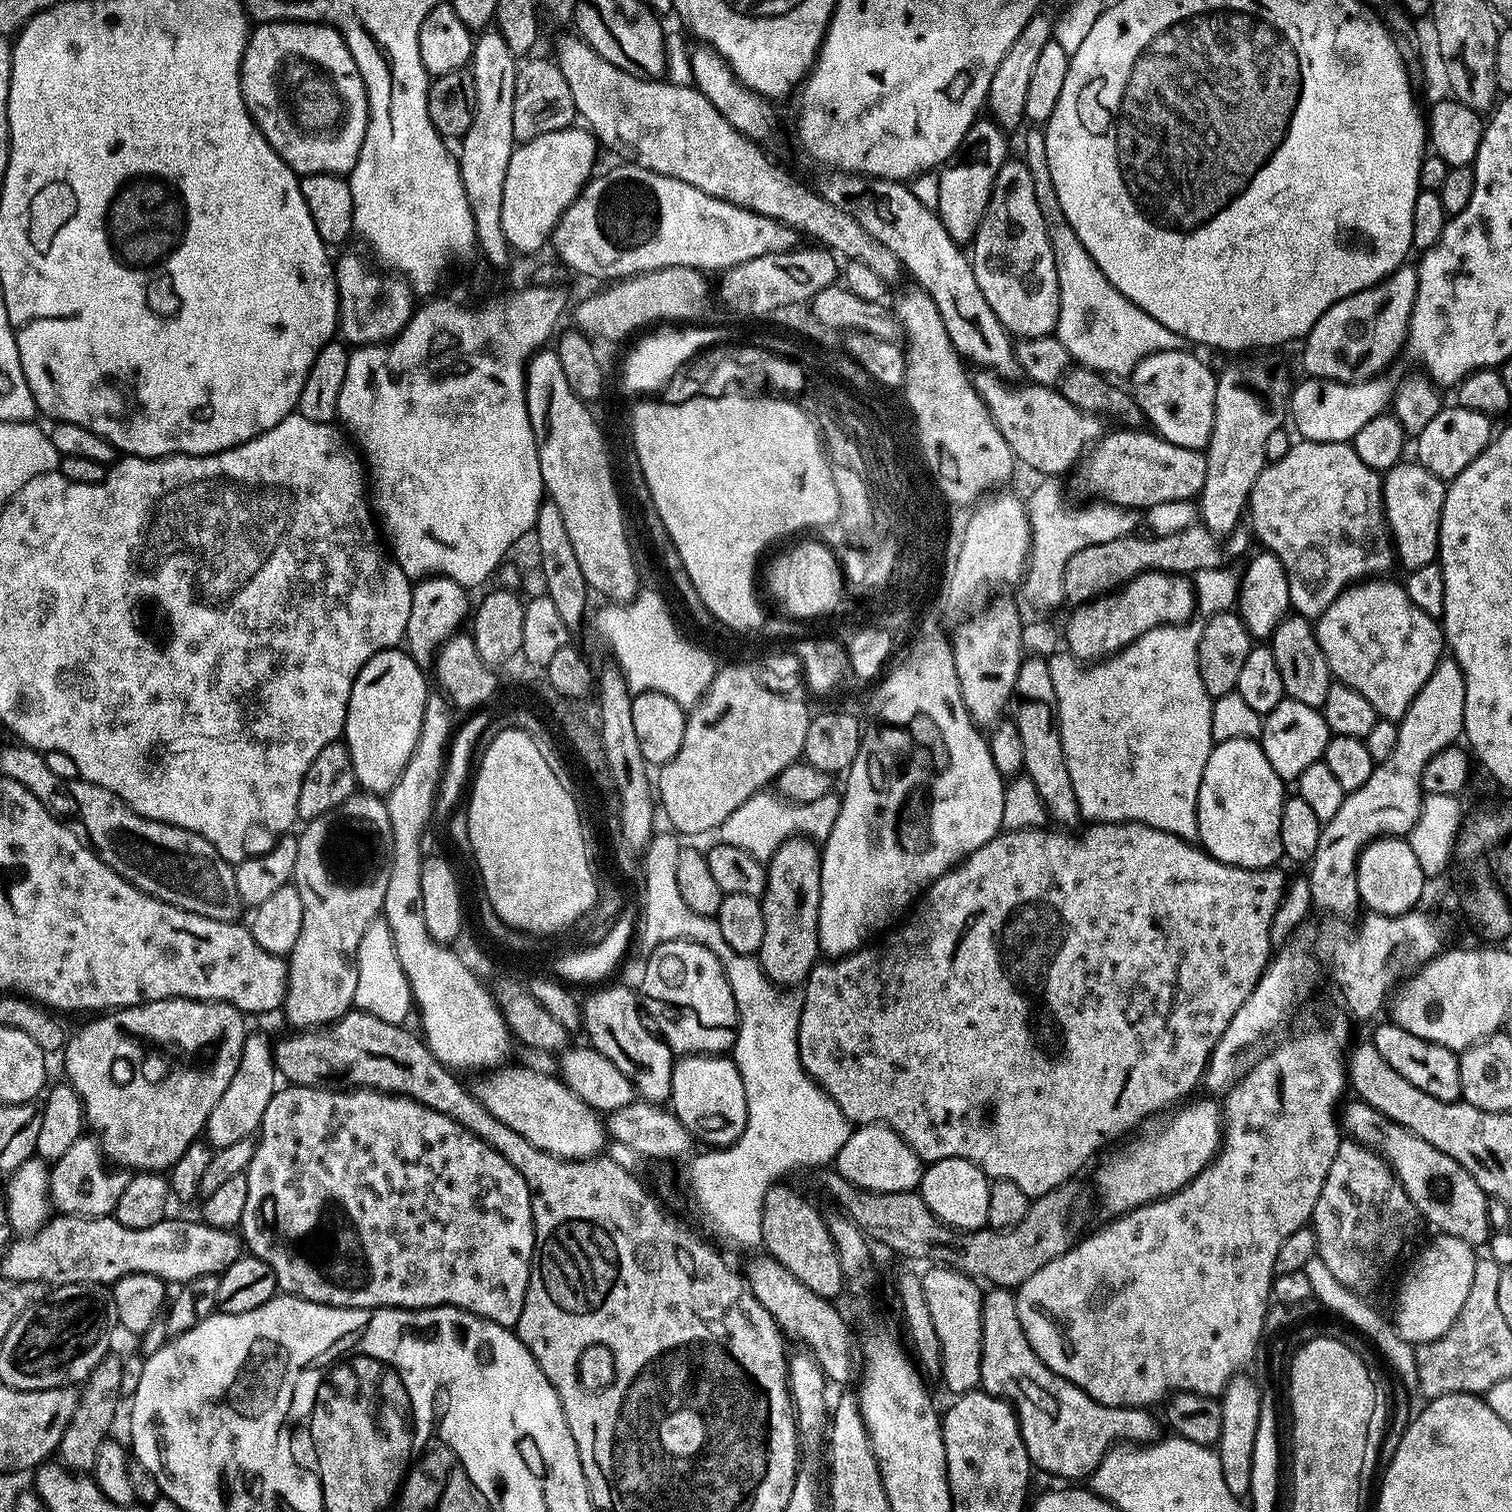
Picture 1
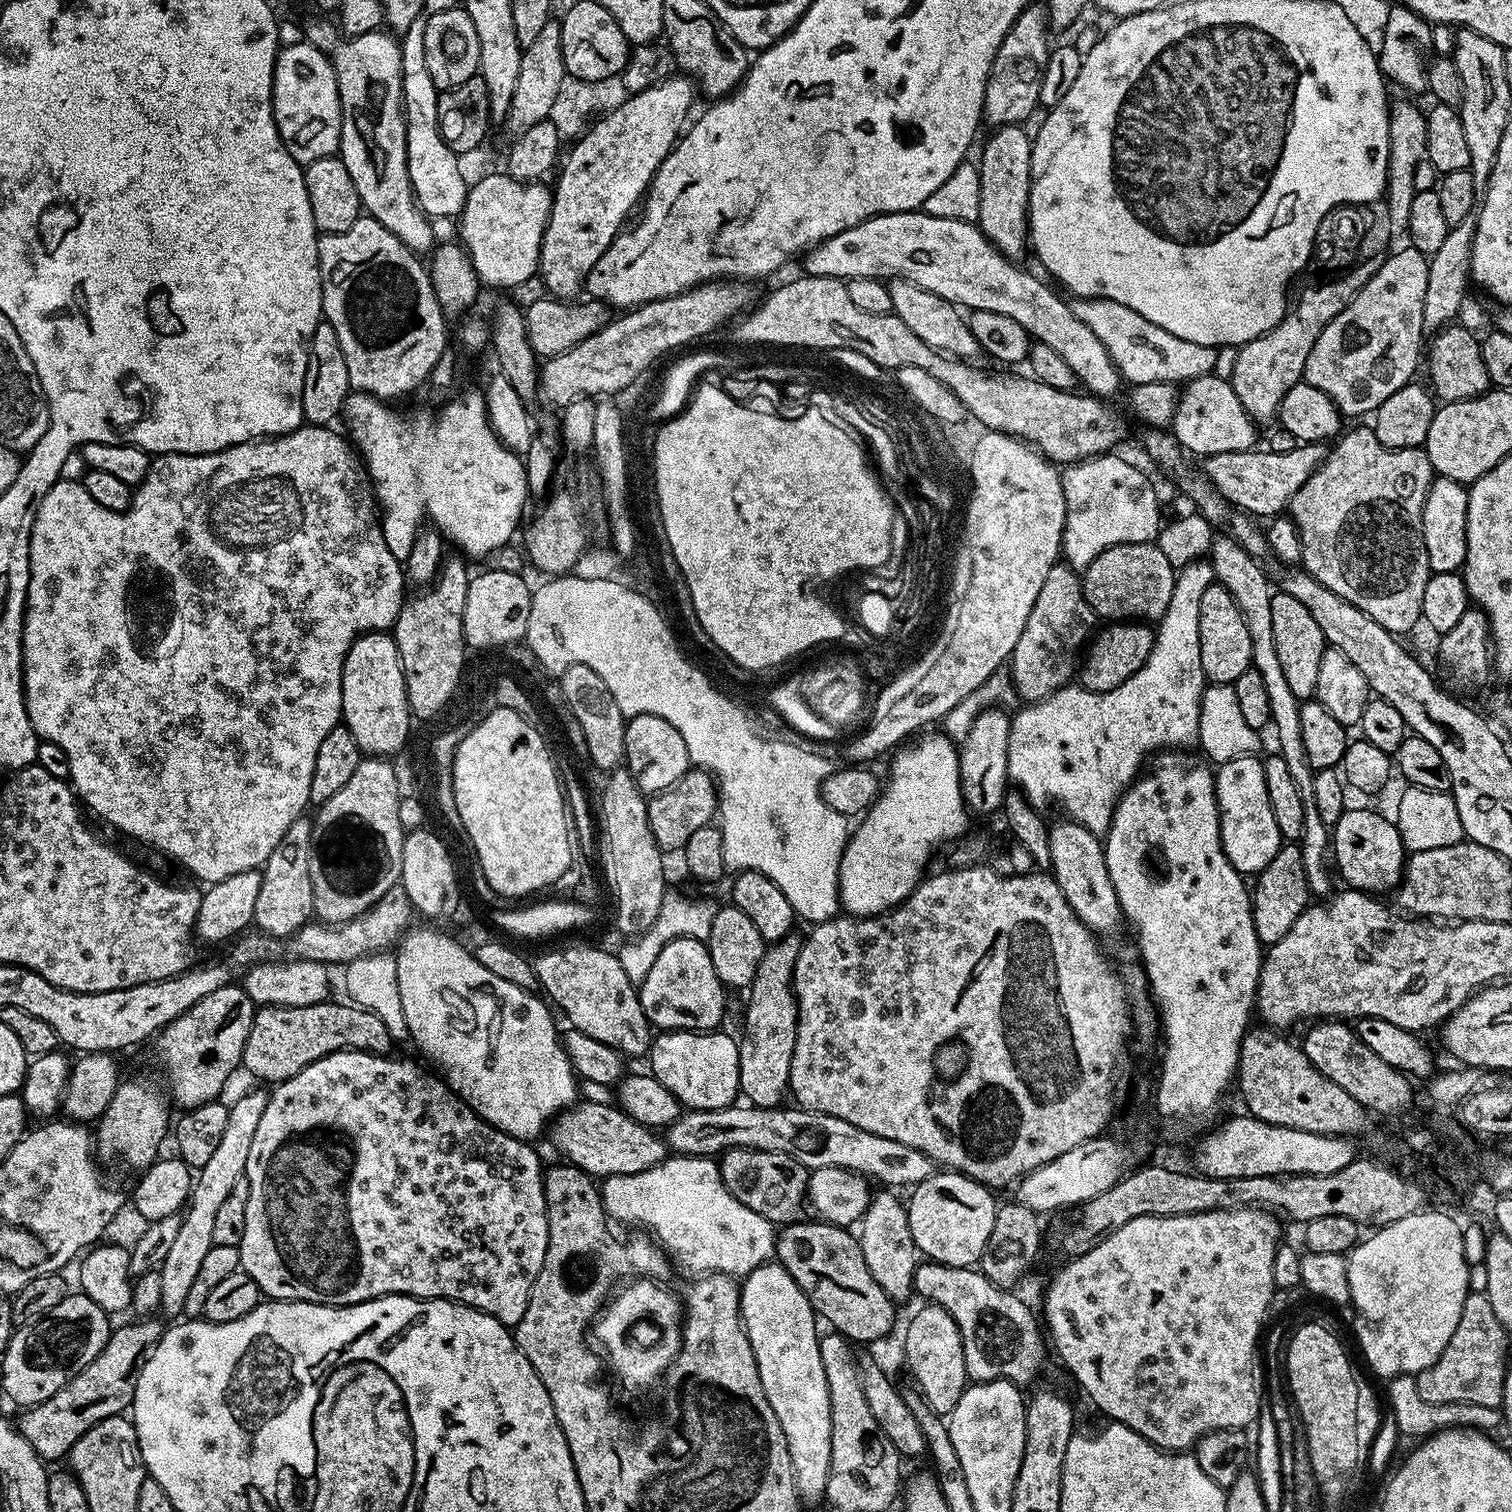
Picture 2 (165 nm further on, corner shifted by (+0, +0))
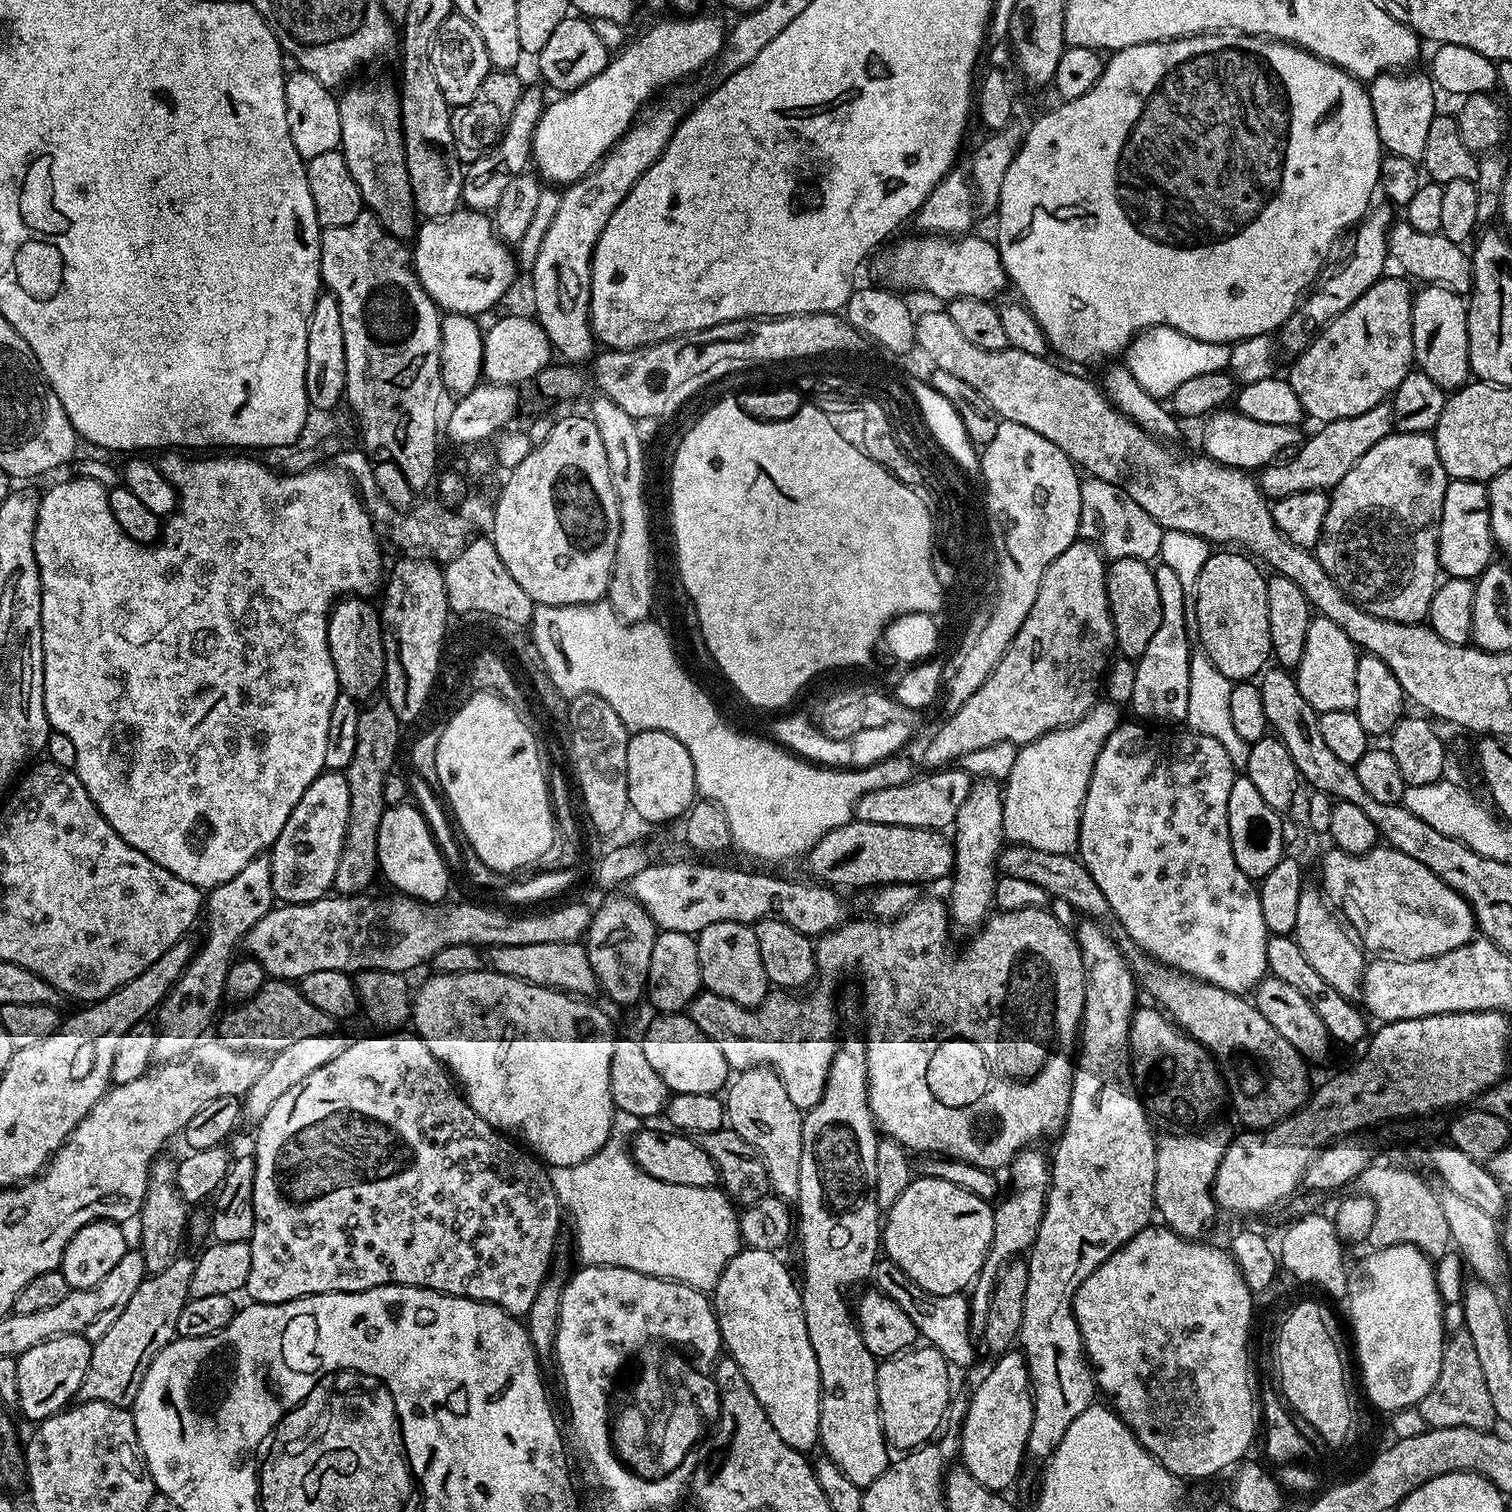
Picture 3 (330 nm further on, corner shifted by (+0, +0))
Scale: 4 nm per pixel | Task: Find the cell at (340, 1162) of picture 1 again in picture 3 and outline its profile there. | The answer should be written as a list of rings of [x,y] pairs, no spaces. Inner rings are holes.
[[[408,1030],[353,1039],[334,1062],[326,1062],[326,1066],[298,1082],[298,1086],[286,1090],[255,1129],[254,1230],[250,1241],[250,1278],[246,1285],[249,1301],[281,1304],[323,1292],[365,1292],[381,1288],[383,1284],[409,1284],[429,1288],[431,1292],[445,1292],[448,1296],[465,1296],[496,1304],[517,1318],[527,1317],[530,1306],[534,1306],[538,1290],[550,1276],[548,1267],[552,1264],[552,1251],[560,1232],[560,1216],[562,1220],[560,1197],[548,1177],[549,1169],[515,1139],[483,1120],[469,1106],[448,1069],[430,1054],[430,1046],[426,1046],[424,1039],[404,1031]]]

